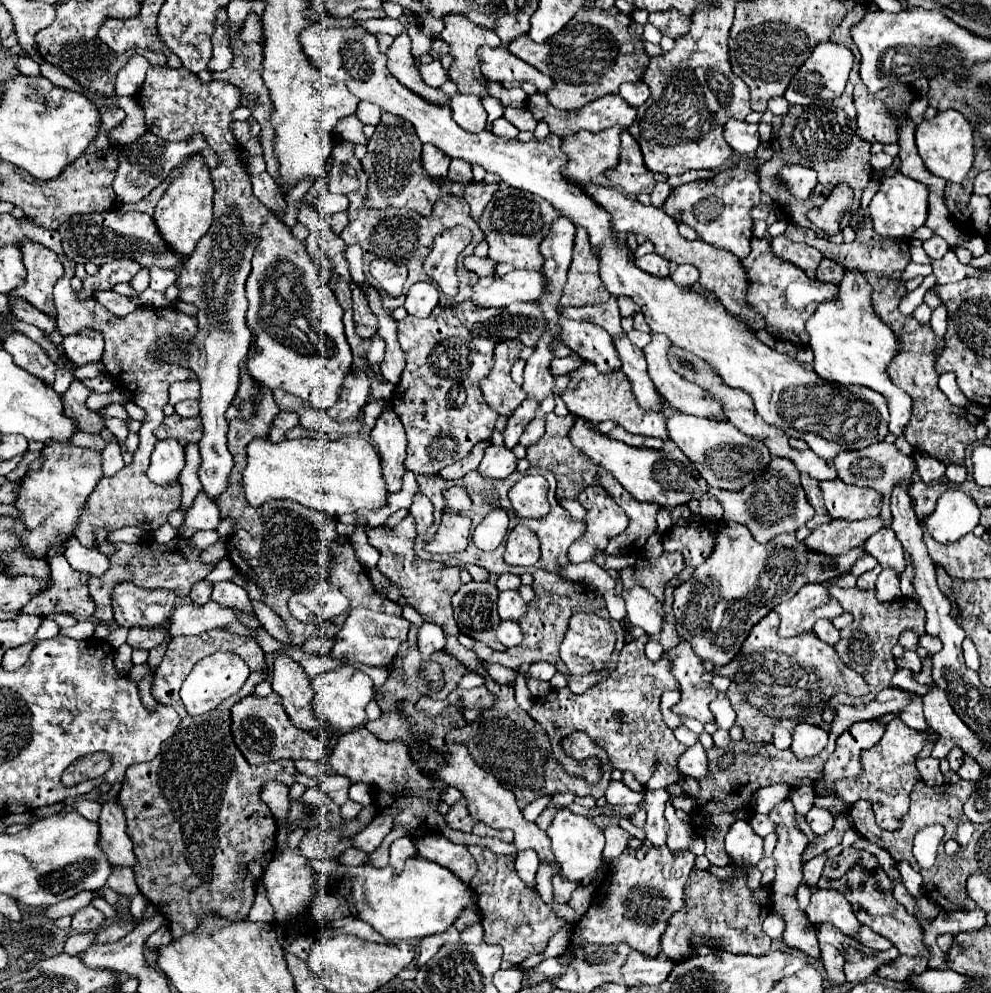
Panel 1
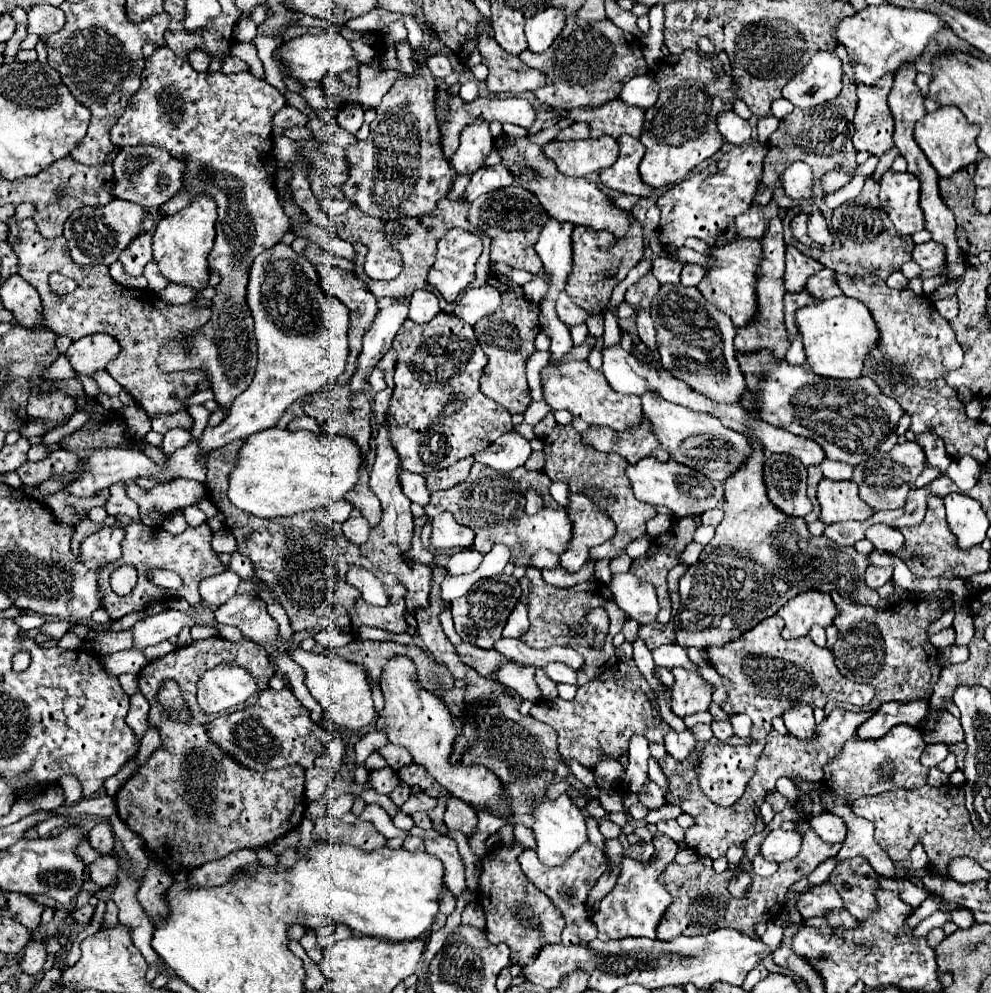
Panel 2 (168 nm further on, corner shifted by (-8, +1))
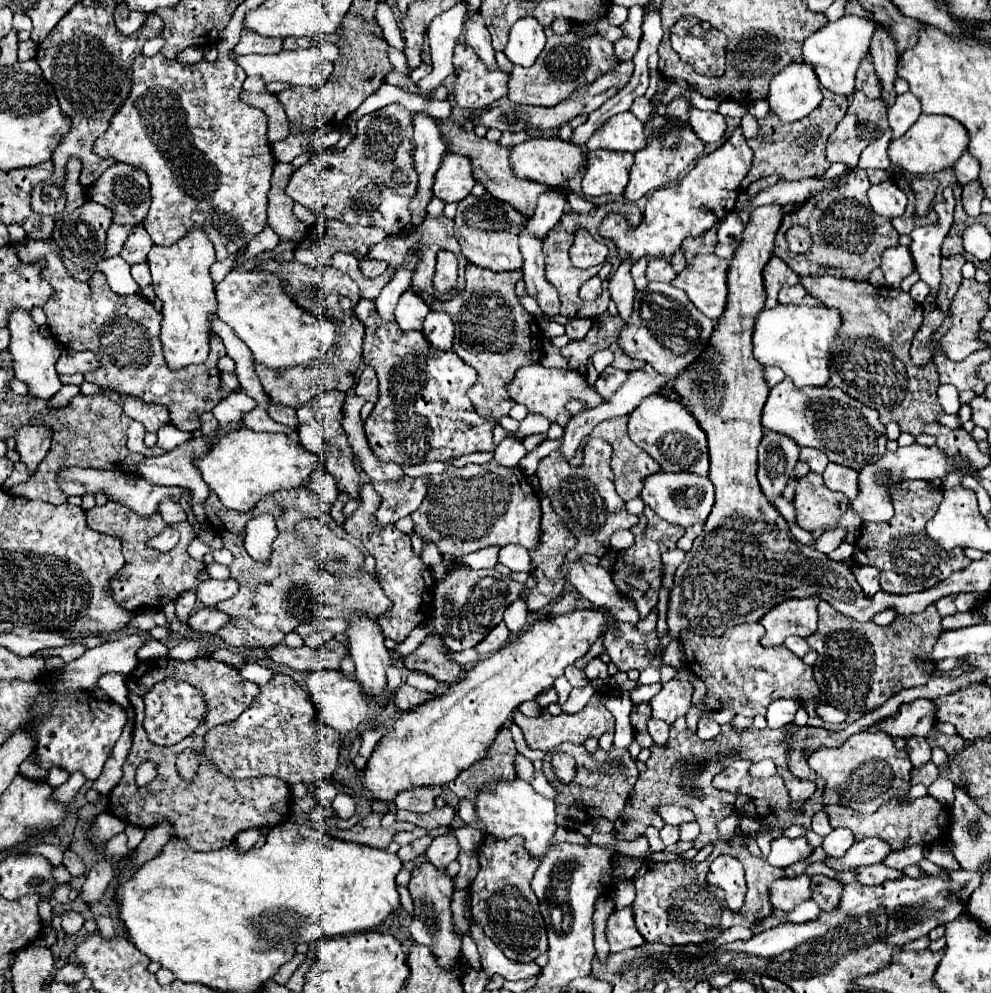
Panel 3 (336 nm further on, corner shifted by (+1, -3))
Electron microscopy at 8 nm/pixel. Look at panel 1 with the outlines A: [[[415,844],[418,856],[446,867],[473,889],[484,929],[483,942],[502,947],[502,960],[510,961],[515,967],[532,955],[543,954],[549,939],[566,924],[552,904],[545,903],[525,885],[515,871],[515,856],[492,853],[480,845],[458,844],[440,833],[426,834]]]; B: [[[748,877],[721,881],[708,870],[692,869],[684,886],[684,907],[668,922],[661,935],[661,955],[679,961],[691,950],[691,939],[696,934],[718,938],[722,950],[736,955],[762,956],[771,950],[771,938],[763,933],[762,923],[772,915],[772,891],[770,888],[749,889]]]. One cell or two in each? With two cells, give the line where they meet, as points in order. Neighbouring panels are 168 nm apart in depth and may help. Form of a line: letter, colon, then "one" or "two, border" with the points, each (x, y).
A: two, border (468, 846), (467, 850), (476, 862), (476, 870), (468, 884)
B: one

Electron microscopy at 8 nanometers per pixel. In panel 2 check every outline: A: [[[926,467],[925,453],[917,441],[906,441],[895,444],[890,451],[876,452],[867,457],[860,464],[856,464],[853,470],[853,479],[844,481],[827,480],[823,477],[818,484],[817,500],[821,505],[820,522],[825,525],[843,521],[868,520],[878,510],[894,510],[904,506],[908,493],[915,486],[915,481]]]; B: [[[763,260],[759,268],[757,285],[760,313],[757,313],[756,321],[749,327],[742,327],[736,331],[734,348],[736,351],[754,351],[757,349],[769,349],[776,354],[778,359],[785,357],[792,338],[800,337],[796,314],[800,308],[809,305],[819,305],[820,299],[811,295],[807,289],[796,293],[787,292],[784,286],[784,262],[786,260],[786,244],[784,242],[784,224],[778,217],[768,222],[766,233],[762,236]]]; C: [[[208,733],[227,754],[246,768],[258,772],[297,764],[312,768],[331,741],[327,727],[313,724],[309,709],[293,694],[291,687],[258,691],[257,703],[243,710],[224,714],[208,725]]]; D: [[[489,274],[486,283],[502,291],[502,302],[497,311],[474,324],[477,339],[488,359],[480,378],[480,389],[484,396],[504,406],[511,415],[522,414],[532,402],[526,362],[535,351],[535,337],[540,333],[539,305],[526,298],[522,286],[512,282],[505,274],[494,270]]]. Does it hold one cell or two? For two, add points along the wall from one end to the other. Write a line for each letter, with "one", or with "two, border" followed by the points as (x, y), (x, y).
A: two, border (851, 480), (857, 485), (858, 494), (874, 511)
B: two, border (786, 291), (782, 297), (783, 324), (791, 338)
C: one
D: one

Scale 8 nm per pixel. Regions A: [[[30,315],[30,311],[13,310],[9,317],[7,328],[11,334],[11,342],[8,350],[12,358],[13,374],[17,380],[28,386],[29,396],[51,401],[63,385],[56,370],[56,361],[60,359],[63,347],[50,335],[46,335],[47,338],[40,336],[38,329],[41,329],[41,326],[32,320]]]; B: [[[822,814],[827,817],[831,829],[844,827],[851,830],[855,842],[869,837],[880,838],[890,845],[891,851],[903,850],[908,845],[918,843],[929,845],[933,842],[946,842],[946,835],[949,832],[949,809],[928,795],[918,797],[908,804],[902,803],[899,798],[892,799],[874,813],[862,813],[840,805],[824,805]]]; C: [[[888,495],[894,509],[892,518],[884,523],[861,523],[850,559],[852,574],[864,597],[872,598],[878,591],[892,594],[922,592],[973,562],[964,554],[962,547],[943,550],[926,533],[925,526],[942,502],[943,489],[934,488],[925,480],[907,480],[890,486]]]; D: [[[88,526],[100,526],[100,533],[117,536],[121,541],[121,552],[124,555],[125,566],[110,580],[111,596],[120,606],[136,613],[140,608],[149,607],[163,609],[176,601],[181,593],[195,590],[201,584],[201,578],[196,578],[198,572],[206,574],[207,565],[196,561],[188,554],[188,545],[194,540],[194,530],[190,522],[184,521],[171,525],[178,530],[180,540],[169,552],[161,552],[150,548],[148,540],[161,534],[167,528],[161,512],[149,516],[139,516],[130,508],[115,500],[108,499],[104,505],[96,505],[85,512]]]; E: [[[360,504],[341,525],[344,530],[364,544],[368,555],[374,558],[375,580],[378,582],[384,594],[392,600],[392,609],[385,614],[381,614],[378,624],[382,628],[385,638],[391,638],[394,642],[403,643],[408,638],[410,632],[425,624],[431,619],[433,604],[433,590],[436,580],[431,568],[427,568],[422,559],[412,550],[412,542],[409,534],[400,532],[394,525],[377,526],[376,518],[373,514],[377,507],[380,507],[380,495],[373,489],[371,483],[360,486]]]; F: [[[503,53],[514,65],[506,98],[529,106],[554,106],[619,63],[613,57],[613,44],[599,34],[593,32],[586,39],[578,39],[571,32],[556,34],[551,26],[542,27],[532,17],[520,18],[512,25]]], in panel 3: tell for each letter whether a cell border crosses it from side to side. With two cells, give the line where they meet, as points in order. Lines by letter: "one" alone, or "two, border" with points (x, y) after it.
A: one
B: one
C: two, border (853, 564), (867, 564), (875, 567), (879, 571), (878, 581), (881, 590)
D: one
E: one
F: two, border (545, 27), (543, 29), (544, 45), (533, 63), (528, 67), (514, 65)

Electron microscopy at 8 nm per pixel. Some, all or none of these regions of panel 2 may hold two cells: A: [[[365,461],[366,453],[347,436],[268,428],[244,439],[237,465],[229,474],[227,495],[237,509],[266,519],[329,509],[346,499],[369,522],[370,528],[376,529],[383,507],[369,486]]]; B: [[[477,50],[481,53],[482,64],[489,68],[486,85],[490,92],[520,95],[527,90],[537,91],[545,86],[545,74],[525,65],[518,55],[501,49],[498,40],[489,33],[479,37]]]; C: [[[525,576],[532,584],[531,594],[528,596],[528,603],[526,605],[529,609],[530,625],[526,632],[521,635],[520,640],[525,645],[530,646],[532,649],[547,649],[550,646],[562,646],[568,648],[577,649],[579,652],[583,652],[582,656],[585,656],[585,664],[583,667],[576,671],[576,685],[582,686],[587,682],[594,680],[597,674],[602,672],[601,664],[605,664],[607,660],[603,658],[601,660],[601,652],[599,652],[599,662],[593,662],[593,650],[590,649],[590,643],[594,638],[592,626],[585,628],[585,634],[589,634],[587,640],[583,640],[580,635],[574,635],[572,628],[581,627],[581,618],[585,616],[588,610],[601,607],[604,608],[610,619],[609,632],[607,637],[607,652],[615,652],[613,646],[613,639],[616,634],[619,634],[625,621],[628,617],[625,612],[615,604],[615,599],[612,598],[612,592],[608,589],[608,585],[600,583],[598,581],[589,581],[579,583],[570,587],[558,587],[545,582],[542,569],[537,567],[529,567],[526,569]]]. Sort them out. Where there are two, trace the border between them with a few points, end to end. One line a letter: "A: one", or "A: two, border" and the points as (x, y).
A: two, border (363, 466), (359, 470), (359, 480), (347, 493), (346, 498)
B: one
C: one

